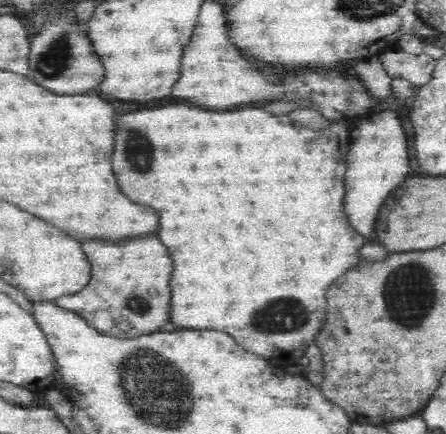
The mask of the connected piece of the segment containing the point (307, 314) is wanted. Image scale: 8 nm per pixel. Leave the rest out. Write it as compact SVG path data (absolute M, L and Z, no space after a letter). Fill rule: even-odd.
M169 105L169 107L161 107L161 109L145 109L145 111L139 111L139 113L127 113L127 115L121 115L121 123L117 123L117 149L115 149L115 159L113 159L113 167L115 167L115 175L119 179L119 187L121 191L135 203L141 203L142 206L153 207L159 211L159 217L161 217L161 227L159 227L157 236L163 242L166 249L169 249L169 257L173 261L173 271L171 271L171 285L170 289L170 312L168 315L169 323L177 325L181 330L215 330L225 331L227 335L231 335L231 339L251 351L251 353L257 353L265 359L291 359L291 361L297 361L305 355L307 347L315 341L317 335L319 335L321 329L323 329L323 323L325 322L328 312L328 302L326 301L325 291L329 289L329 285L332 285L336 279L341 278L347 274L348 271L355 269L361 265L363 257L361 257L361 247L365 247L370 242L371 238L365 237L359 234L355 230L355 226L349 221L347 213L345 213L345 169L347 169L347 155L345 155L345 149L347 149L347 143L341 145L341 139L349 141L350 131L343 125L343 123L331 123L327 129L315 129L311 127L305 127L305 124L299 124L297 120L291 118L288 114L285 115L272 115L265 111L263 107L241 107L241 111L223 111L223 113L217 113L217 111L201 111L198 107L189 107L189 105Z

